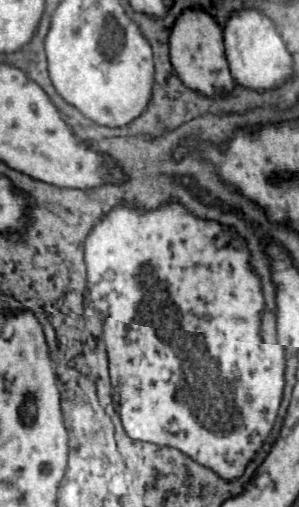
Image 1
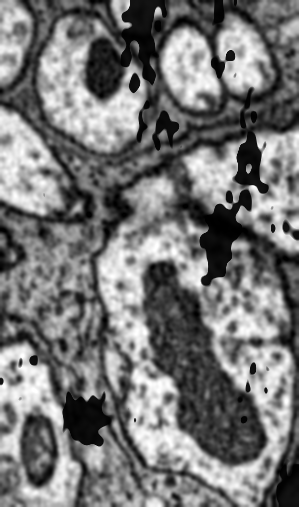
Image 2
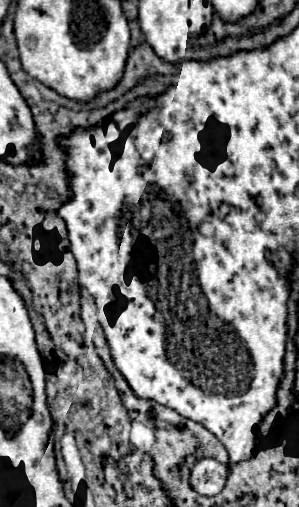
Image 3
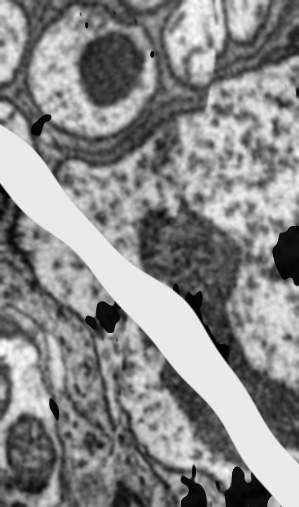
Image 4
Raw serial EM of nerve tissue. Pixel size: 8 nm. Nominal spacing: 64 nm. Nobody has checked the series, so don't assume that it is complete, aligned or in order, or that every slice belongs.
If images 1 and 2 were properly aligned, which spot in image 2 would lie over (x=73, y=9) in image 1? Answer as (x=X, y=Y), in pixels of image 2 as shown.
(x=63, y=48)

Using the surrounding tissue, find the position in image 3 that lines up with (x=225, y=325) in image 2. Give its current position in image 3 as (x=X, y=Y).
(x=211, y=258)

